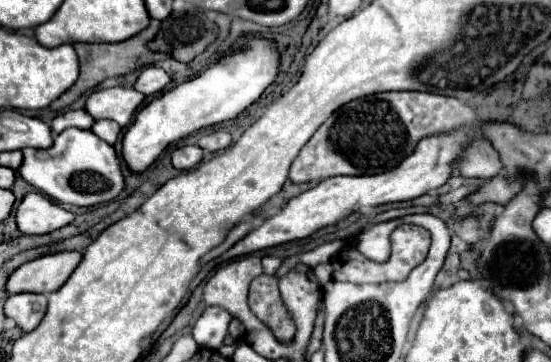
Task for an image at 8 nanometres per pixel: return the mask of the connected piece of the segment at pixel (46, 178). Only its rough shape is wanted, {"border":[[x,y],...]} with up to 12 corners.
{"border":[[66,128],[24,148],[20,176],[56,202],[98,206],[124,188],[116,150]]}

